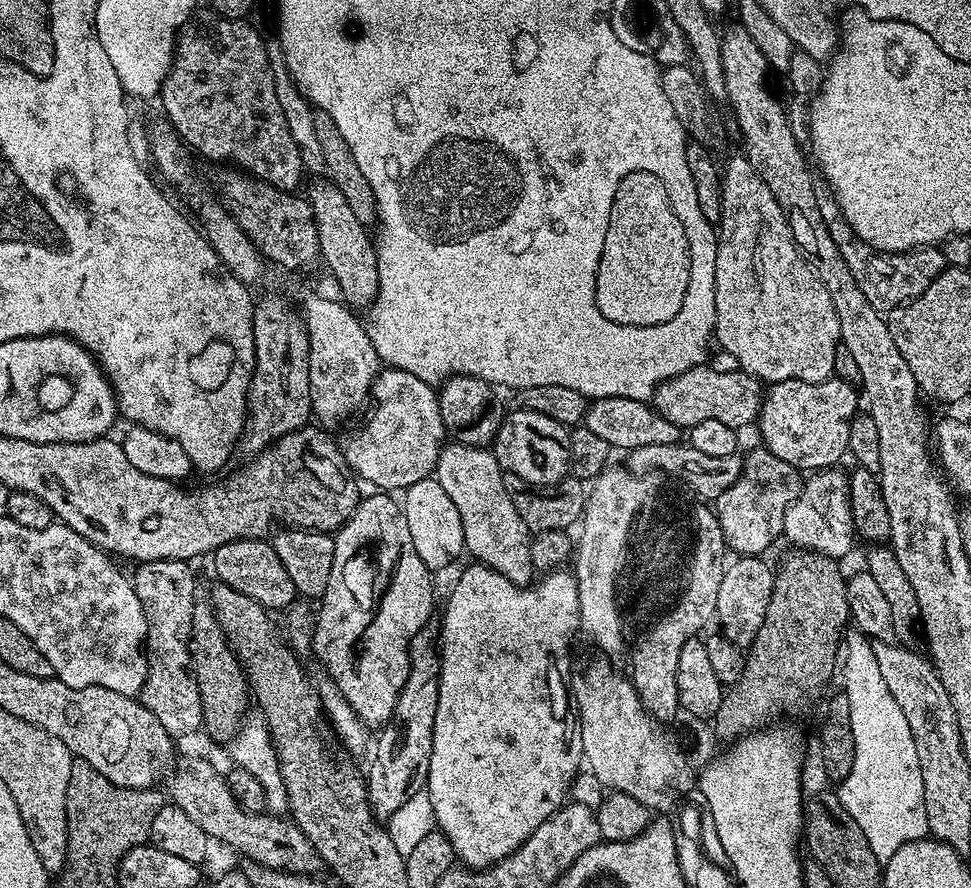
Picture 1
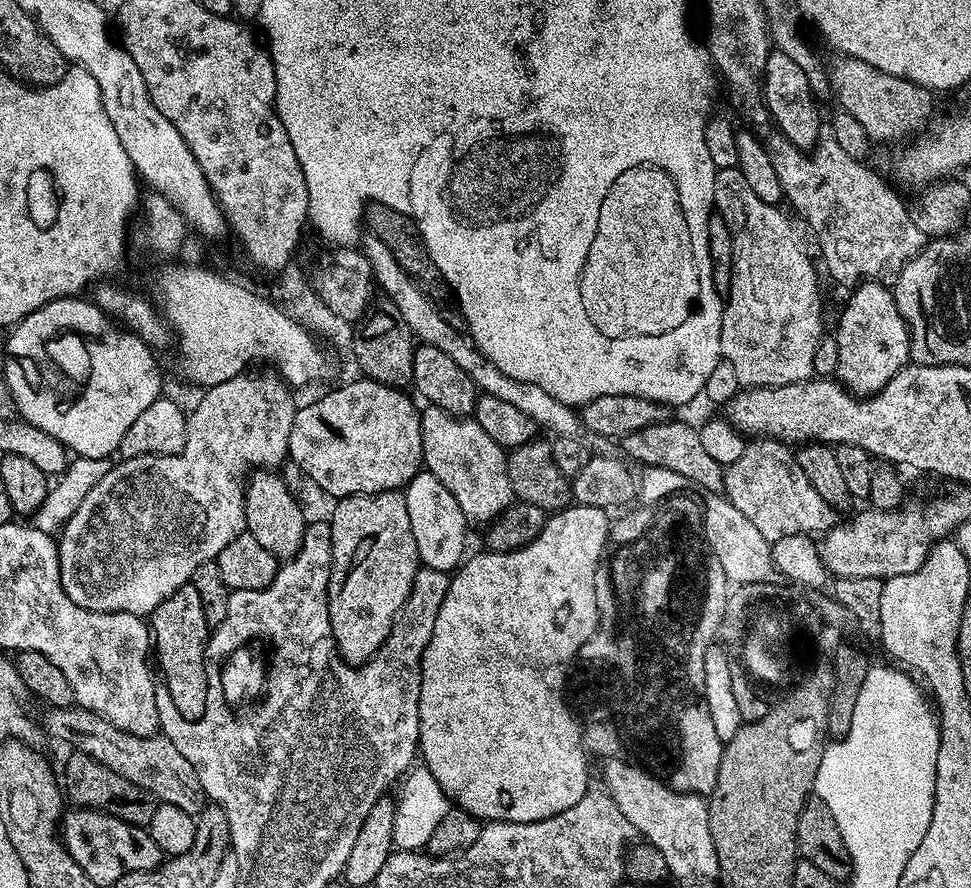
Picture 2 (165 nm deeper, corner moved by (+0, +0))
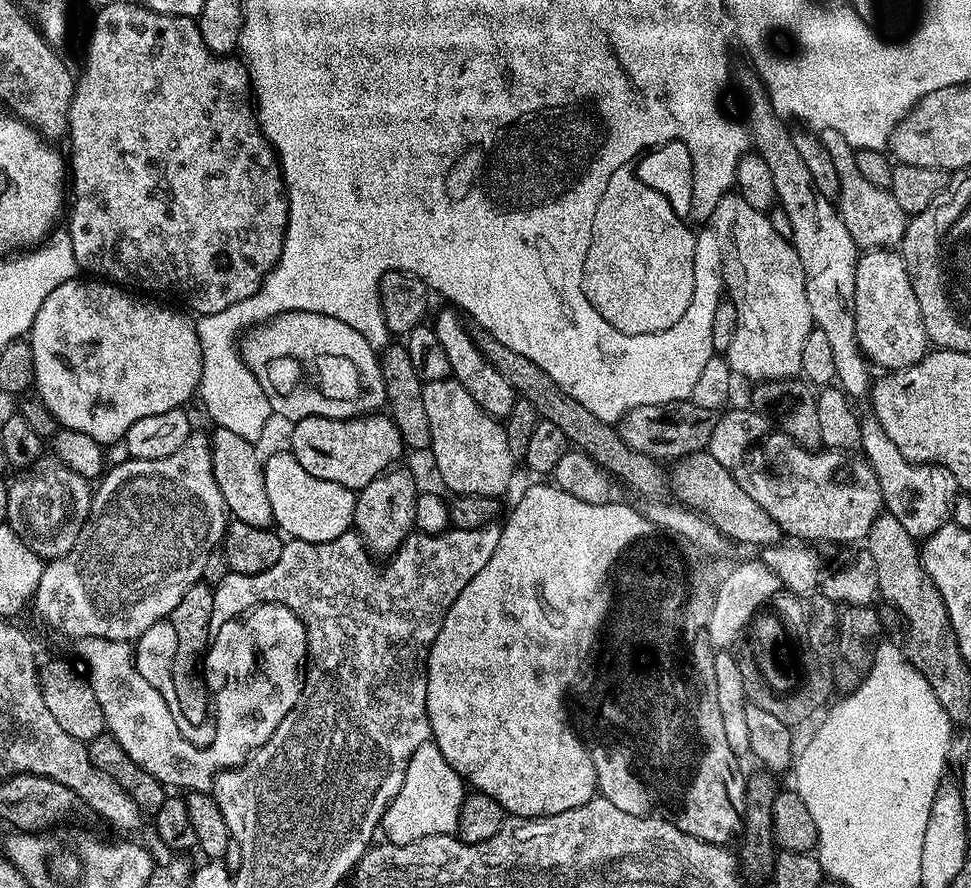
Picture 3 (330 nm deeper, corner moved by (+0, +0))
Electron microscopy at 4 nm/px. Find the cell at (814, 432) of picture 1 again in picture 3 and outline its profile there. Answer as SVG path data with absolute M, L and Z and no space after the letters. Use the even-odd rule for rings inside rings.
M877 248L865 251L857 259L854 274L854 326L864 355L873 365L881 364L884 370L909 368L928 355L930 341L918 310L918 298L914 298L914 286L910 282L906 262L899 251Z

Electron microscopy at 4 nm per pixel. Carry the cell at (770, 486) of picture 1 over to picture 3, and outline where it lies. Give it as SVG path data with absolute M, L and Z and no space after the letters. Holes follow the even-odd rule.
M779 430L769 431L762 441L762 448L768 451L768 456L772 459L772 473L769 476L764 472L754 473L746 480L746 487L750 498L754 498L754 502L758 502L758 506L762 506L762 510L766 510L770 518L774 518L781 533L788 535L789 532L792 535L789 537L800 542L829 540L832 544L848 544L851 540L863 541L870 526L885 511L882 486L878 484L872 467L863 459L849 459L845 453L835 450L812 451L803 448L794 438Z

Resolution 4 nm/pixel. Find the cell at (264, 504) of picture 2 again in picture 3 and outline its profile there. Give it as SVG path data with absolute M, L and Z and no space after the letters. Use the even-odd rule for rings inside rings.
M213 427L210 432L212 473L218 490L222 490L224 507L232 520L246 522L246 526L269 527L273 523L270 500L266 498L264 470L261 457L256 457L257 445L251 440L225 428Z

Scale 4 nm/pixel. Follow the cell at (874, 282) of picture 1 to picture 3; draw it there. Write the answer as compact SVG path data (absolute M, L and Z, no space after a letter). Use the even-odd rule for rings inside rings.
M826 130L822 139L826 150L830 150L830 158L834 158L834 166L838 169L838 211L842 222L846 222L846 230L850 230L850 238L854 238L857 249L895 249L907 233L909 213L904 212L902 206L898 206L898 202L894 202L889 189L871 185L862 178L855 162L856 152L850 146L850 142L846 142L842 134L838 134L838 130Z

